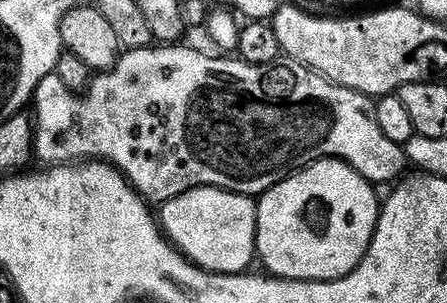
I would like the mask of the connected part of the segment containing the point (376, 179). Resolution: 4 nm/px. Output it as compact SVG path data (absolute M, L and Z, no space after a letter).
M151 45L148 47L141 47L140 49L132 49L131 51L123 50L115 59L112 66L99 70L97 74L91 78L90 83L81 92L76 94L72 89L68 89L68 85L64 85L64 81L60 81L60 77L53 73L45 75L40 82L36 85L34 94L32 96L32 122L34 125L34 145L32 148L32 155L35 160L39 159L39 164L42 165L57 165L60 163L68 163L71 161L101 161L103 163L111 163L114 168L121 171L123 177L134 187L134 190L142 196L143 199L149 201L154 205L161 205L166 203L172 197L176 197L180 193L184 193L188 189L193 187L222 187L225 191L235 191L241 195L248 195L251 197L257 197L262 192L268 190L273 183L279 183L283 177L294 174L295 171L299 171L301 167L306 167L315 159L343 159L352 169L359 171L366 179L369 179L371 183L375 185L381 185L391 179L391 181L397 180L399 176L407 170L408 160L403 147L403 144L392 141L389 137L384 137L384 132L380 130L380 124L376 122L376 113L374 112L374 99L369 95L362 95L358 91L353 91L347 87L341 87L339 83L334 83L330 79L324 78L318 71L314 71L311 67L305 67L302 63L295 63L290 61L279 61L276 63L265 63L264 65L252 65L246 63L244 60L237 57L223 57L221 54L213 53L214 55L205 55L202 51L197 51L194 47L178 47L182 45Z

